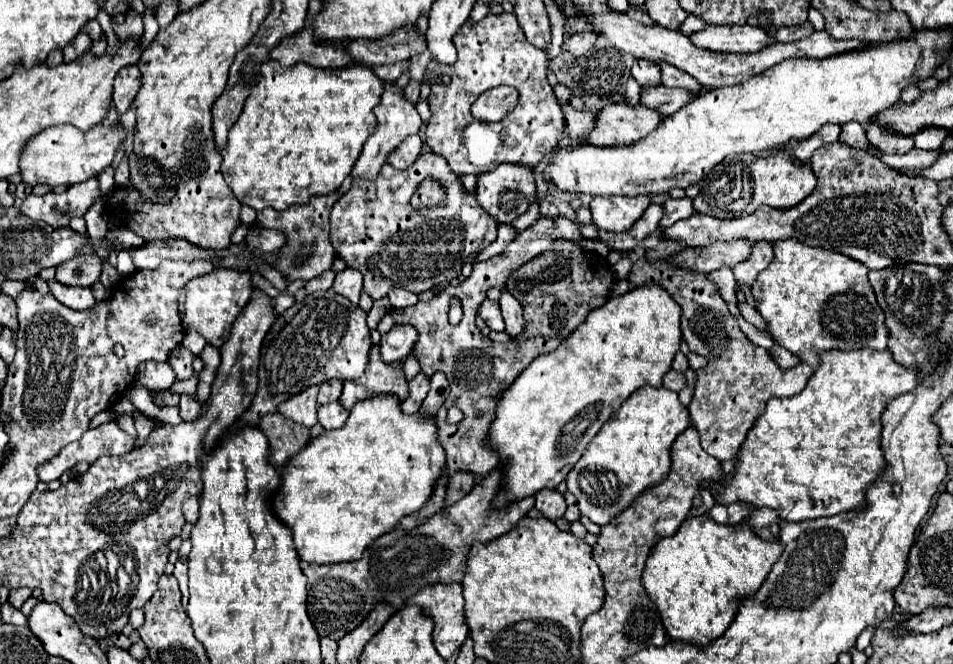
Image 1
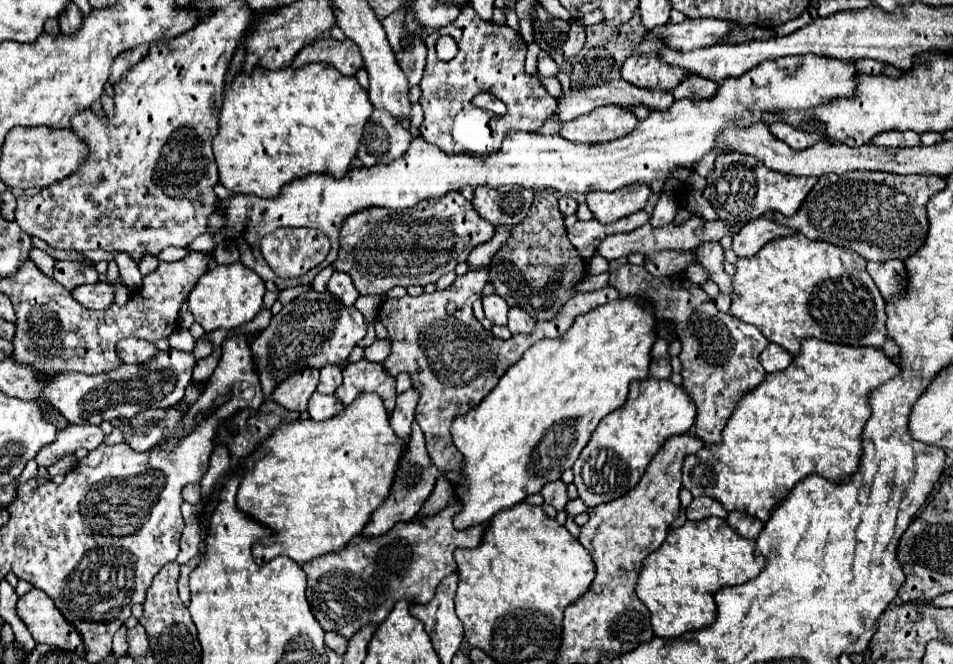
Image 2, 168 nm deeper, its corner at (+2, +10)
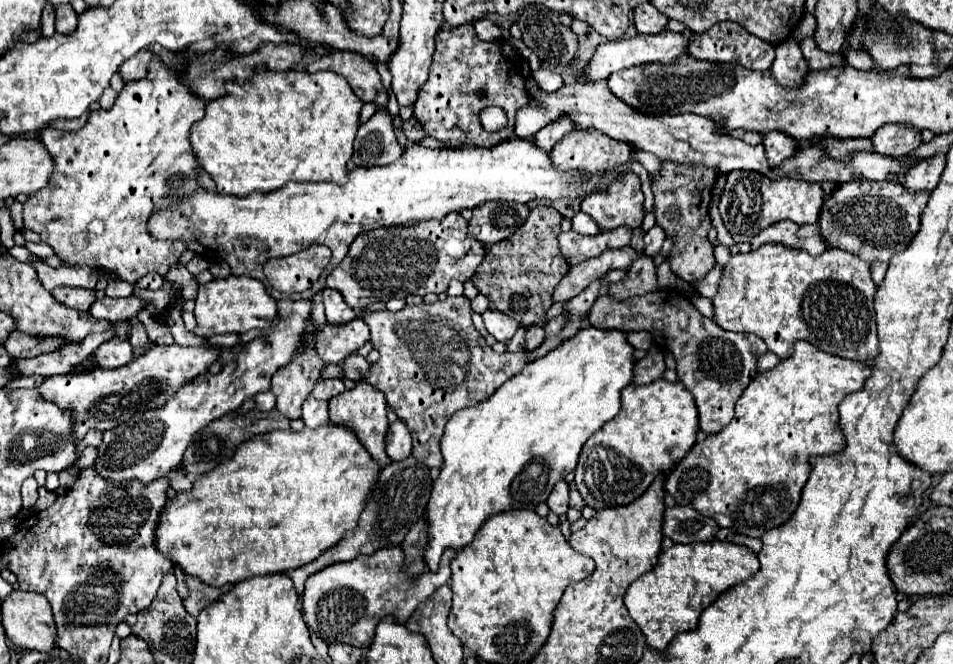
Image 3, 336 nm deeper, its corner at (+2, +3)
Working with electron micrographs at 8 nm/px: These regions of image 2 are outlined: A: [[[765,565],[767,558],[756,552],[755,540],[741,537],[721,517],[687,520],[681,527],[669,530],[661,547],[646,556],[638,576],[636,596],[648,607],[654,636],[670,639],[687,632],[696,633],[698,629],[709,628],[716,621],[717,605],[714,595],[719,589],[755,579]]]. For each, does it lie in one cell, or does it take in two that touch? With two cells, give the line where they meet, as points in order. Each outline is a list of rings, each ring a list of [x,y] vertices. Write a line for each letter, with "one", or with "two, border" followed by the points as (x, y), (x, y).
A: one

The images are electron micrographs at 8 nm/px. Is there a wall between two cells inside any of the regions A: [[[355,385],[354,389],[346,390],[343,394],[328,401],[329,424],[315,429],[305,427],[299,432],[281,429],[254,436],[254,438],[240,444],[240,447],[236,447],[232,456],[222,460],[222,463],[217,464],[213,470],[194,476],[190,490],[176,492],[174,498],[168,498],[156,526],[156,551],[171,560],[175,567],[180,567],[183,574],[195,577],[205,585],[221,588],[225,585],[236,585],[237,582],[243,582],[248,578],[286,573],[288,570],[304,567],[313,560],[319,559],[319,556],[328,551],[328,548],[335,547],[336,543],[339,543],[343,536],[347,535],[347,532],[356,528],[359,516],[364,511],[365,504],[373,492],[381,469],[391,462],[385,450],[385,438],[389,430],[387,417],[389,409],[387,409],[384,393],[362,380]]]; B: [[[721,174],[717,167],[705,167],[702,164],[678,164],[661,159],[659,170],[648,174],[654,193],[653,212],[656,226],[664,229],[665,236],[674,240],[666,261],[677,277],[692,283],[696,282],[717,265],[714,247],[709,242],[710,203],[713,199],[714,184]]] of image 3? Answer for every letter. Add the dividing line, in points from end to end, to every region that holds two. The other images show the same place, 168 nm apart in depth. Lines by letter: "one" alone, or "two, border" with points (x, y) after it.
A: two, border (329, 423), (349, 427), (380, 469)
B: one

